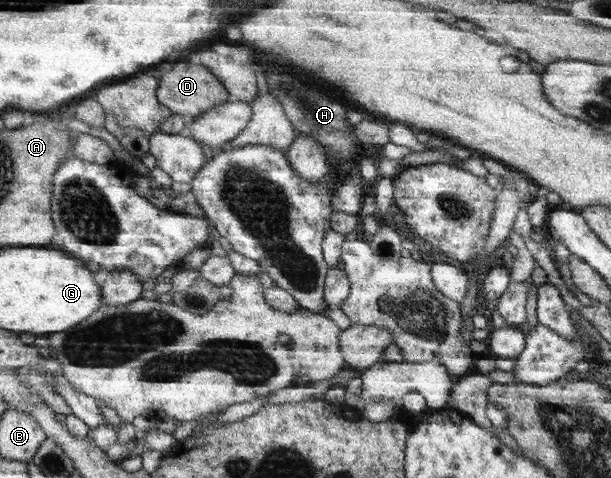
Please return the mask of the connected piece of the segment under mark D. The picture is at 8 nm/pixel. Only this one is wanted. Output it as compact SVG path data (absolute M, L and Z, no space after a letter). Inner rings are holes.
M197 61L180 62L176 66L171 66L170 72L159 75L159 77L160 83L157 91L159 102L168 106L175 114L187 119L196 119L231 100L231 94L225 84Z

